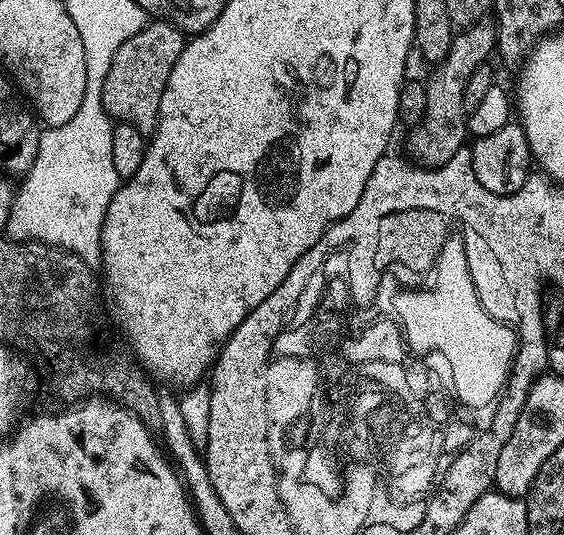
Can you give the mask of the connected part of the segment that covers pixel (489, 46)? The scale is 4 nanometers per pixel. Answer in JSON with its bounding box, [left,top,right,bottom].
[406,21,498,167]

